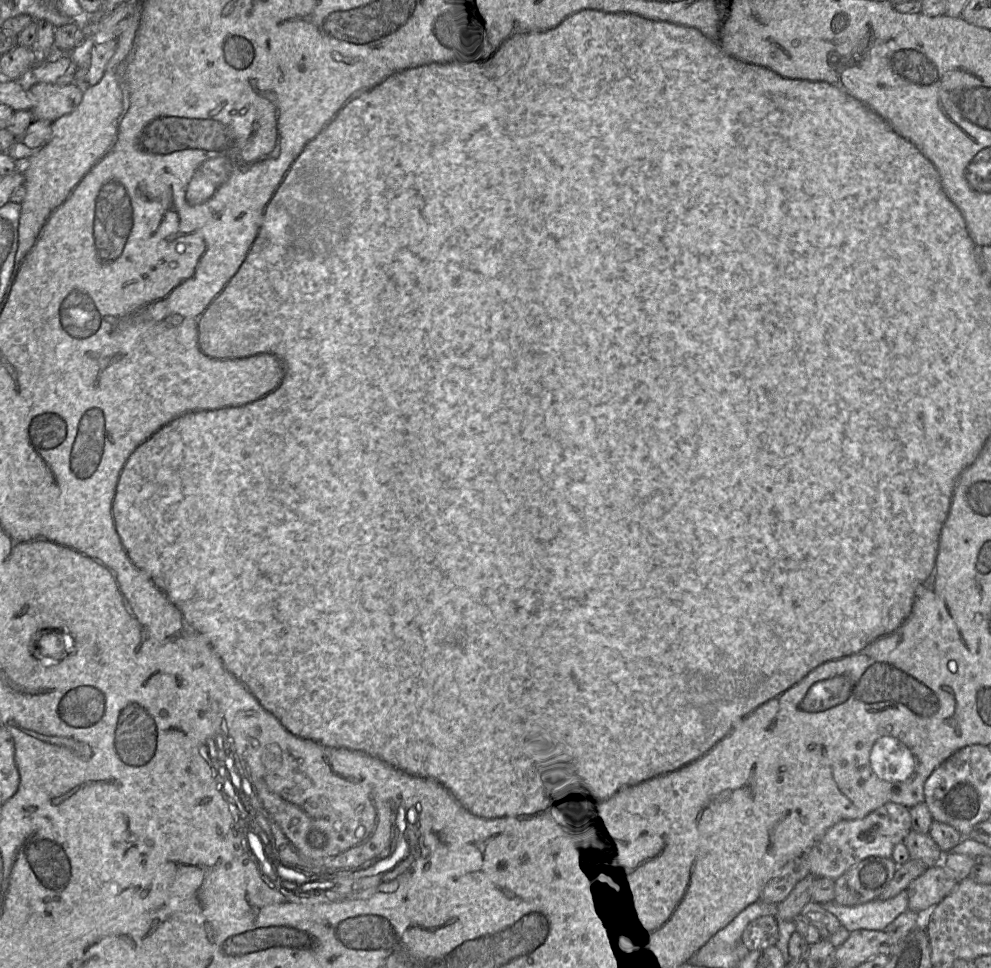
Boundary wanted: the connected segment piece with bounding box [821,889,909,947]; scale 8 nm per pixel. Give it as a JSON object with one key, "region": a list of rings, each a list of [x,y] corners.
{"region":[[[907,889],[887,900],[875,899],[855,906],[843,906],[835,901],[821,905],[841,923],[838,931],[827,939],[835,947],[843,944],[851,932],[861,929],[886,929],[900,914],[909,909]]]}

